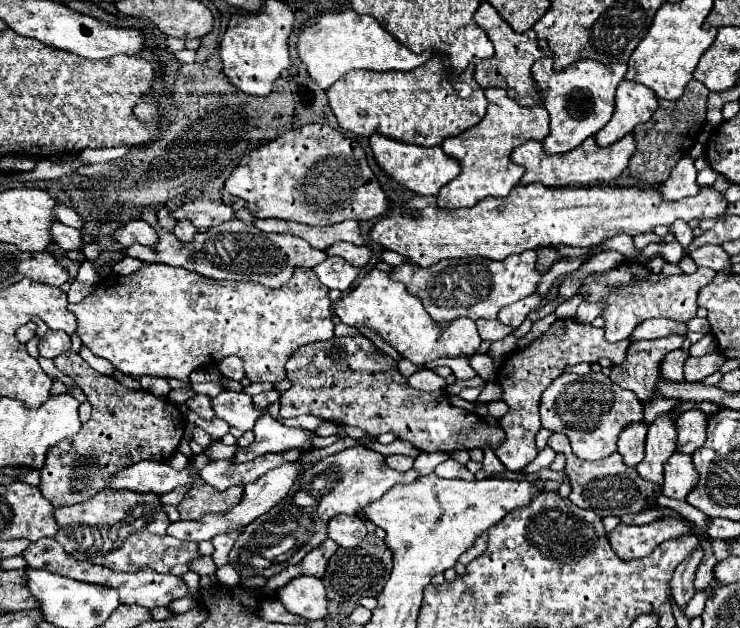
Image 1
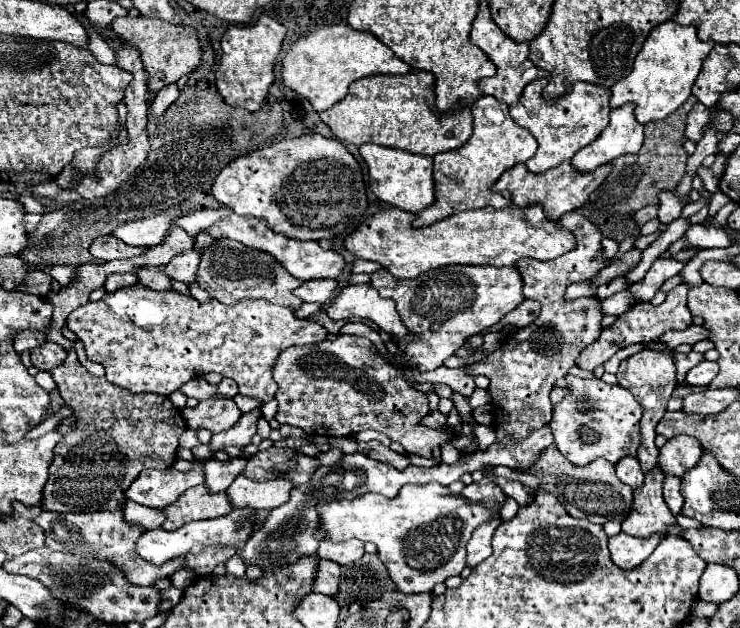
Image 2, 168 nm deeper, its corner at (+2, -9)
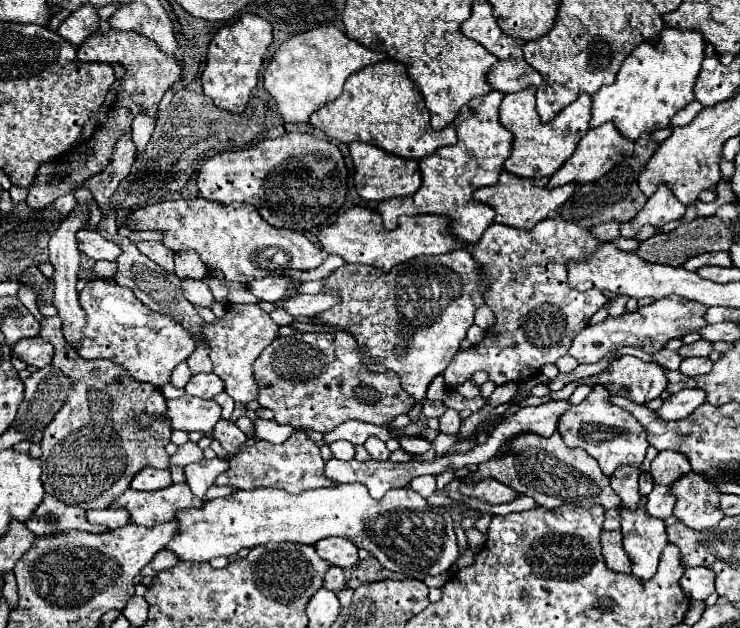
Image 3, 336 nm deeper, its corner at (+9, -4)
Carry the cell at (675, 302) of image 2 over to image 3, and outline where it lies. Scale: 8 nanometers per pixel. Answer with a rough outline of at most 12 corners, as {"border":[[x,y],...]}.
{"border":[[666,296],[588,324],[568,354],[598,362],[622,346],[654,354],[706,326],[706,308]]}

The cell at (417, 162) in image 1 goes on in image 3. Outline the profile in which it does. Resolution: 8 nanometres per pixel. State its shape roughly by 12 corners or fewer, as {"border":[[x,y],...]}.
{"border":[[352,142],[354,186],[364,200],[412,196],[418,160]]}

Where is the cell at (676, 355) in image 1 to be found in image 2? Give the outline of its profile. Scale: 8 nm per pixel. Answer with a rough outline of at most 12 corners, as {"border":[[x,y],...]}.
{"border":[[695,351],[675,353],[677,383],[683,383],[687,371],[705,359]]}

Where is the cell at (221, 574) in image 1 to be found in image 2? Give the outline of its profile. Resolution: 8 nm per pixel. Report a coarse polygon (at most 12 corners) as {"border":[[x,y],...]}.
{"border":[[235,553],[227,561],[227,573],[245,575],[245,563]]}

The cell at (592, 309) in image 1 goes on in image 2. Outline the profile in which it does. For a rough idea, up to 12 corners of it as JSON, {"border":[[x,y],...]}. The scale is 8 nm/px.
{"border":[[627,289],[601,301],[605,315],[623,315],[633,307]]}

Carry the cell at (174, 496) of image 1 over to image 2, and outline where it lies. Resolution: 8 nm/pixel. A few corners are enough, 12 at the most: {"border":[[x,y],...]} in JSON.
{"border":[[123,505],[125,523],[143,529],[157,529],[161,525],[161,509]]}

